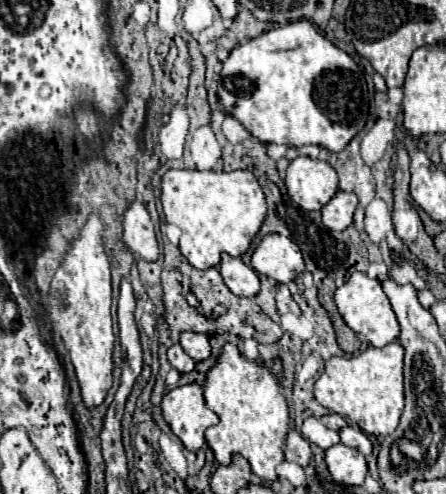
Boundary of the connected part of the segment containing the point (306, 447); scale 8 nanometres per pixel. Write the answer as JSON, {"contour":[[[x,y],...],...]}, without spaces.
{"contour":[[[290,430],[286,436],[286,446],[284,446],[284,456],[288,462],[296,462],[302,468],[308,466],[310,458],[312,458],[312,450],[310,450],[310,442],[298,434],[296,430]]]}

